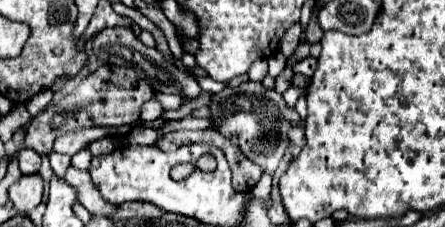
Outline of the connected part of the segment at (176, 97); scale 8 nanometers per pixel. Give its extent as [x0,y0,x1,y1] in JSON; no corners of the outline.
[154,94,188,110]

